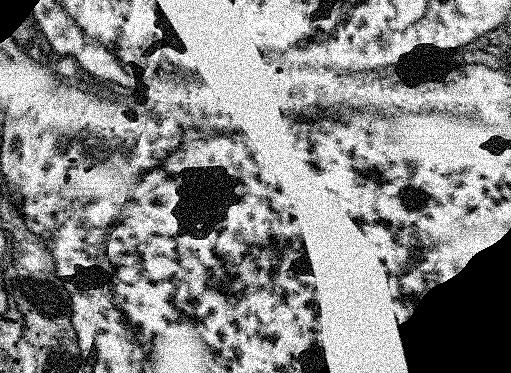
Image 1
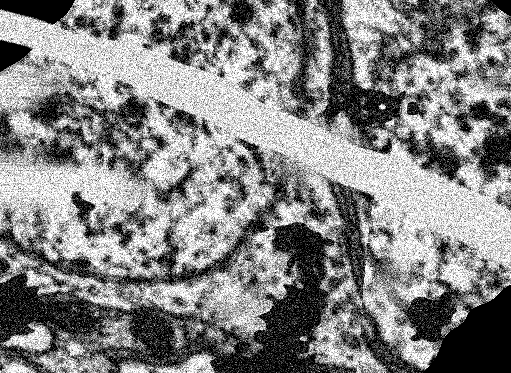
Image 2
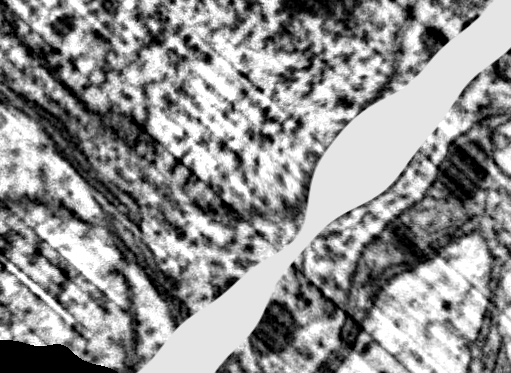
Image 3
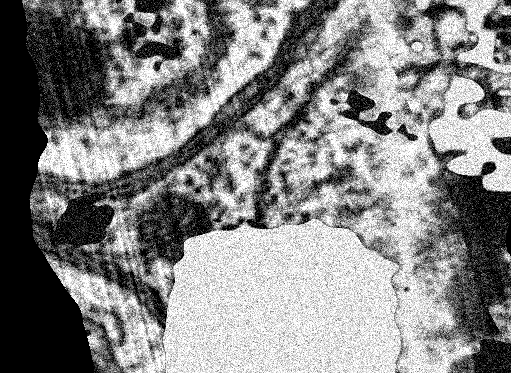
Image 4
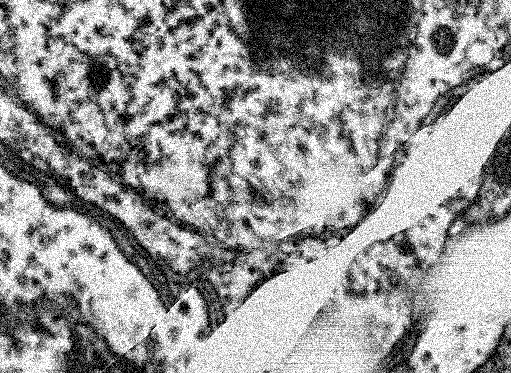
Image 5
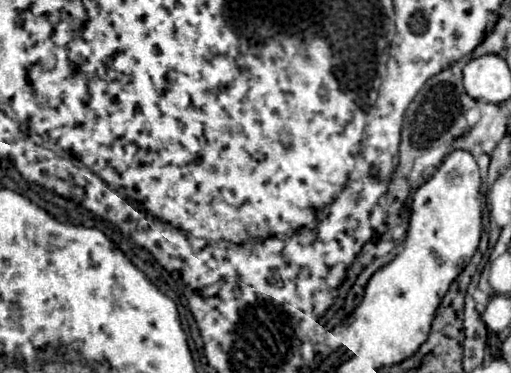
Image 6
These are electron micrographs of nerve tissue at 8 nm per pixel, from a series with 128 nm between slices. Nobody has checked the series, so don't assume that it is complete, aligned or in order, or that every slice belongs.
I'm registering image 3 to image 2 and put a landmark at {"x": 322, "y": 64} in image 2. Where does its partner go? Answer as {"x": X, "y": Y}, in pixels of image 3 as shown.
{"x": 111, "y": 159}

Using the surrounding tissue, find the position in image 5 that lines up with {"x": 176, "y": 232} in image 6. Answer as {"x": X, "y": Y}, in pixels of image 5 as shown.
{"x": 185, "y": 231}

